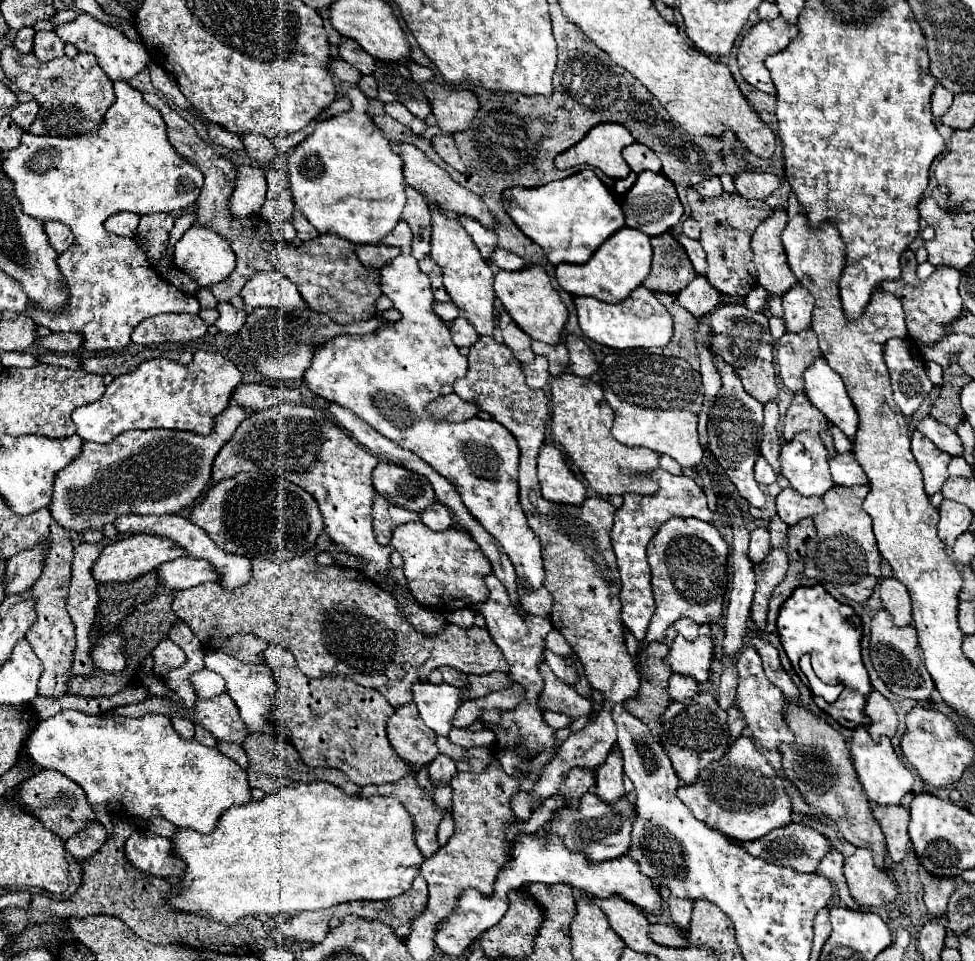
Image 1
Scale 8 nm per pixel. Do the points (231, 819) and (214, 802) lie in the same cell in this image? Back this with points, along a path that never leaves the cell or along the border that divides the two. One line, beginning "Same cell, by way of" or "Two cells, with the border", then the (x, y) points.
Two cells, with the border (177, 827), (193, 828), (202, 834), (209, 834), (217, 826), (220, 816), (226, 810), (229, 810), (236, 804), (247, 804), (253, 799)

